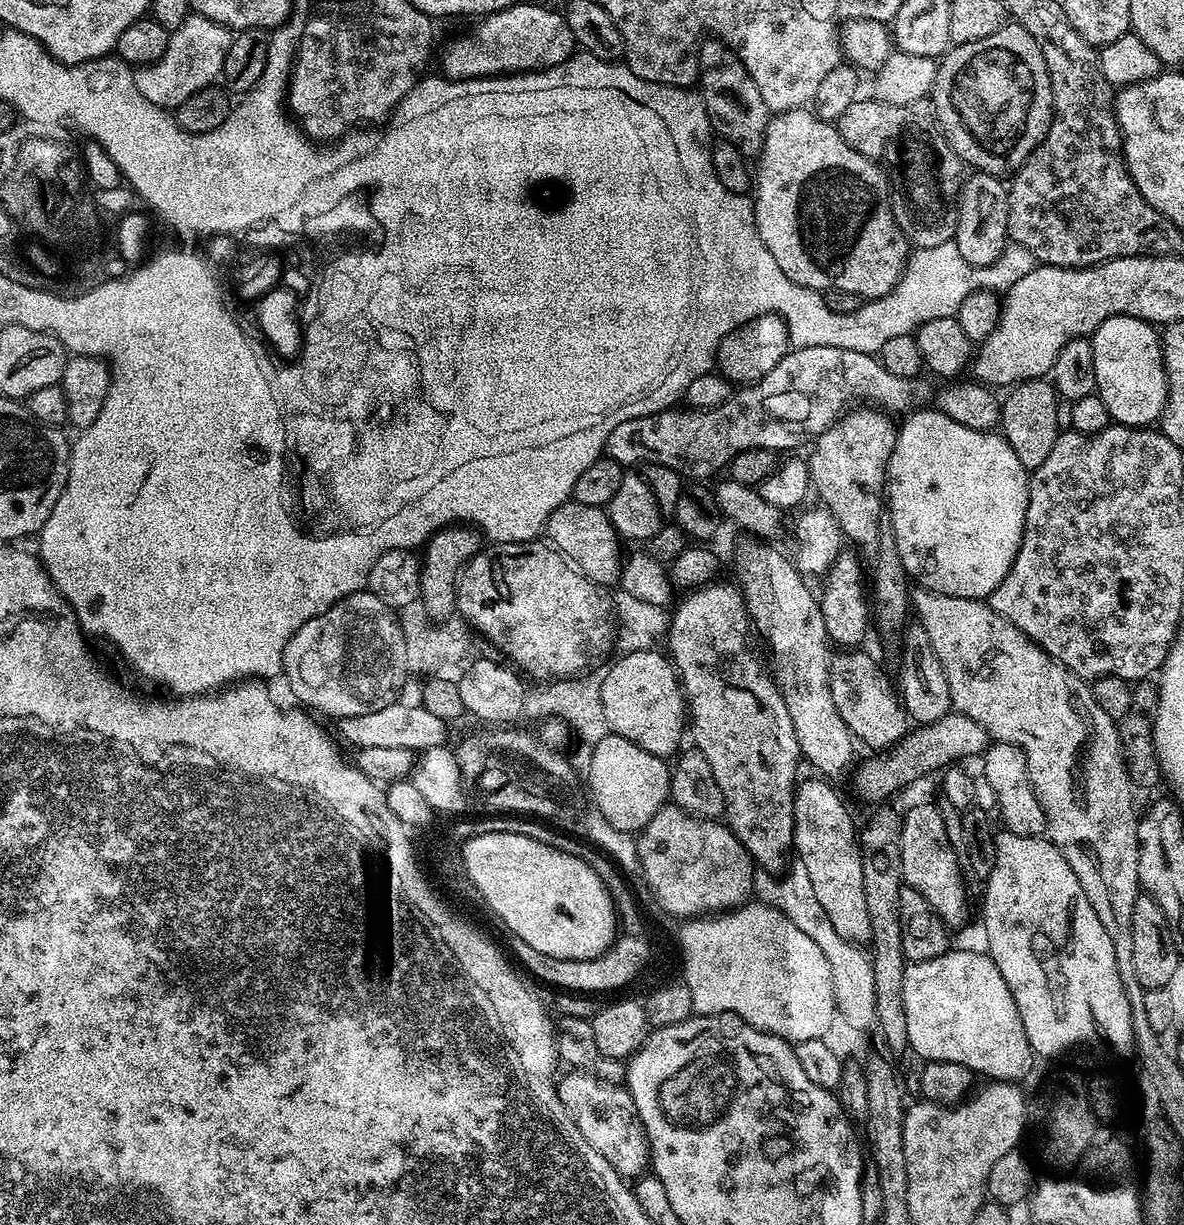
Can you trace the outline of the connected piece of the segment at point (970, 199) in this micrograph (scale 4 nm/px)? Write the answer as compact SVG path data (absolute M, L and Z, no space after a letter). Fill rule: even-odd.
M973 171L961 183L958 197L958 211L956 214L956 235L954 243L958 246L958 254L966 258L976 268L987 268L998 260L1009 243L1008 234L1008 188L1003 179L989 176L987 172Z

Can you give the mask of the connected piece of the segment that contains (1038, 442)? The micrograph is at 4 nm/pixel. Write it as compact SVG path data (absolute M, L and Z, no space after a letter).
M1051 379L1027 380L1015 385L1007 397L1003 397L1000 405L999 431L1009 446L1018 454L1018 462L1026 469L1037 468L1046 462L1050 450L1054 450L1054 442L1061 433L1058 426L1058 406L1061 397L1056 395L1056 388Z

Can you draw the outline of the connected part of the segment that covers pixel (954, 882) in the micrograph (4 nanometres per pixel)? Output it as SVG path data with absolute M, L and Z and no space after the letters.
M916 804L907 813L903 813L901 822L901 870L903 883L918 890L926 902L934 909L949 929L956 927L968 916L968 899L970 893L964 883L965 869L946 834L946 822L939 807L932 804Z

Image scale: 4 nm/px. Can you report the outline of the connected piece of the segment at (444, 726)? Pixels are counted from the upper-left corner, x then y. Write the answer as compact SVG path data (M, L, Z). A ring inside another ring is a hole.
M397 702L390 706L382 706L382 710L376 710L370 714L339 717L335 721L335 735L341 741L344 739L346 743L353 744L353 749L356 750L379 746L385 750L410 750L423 754L429 748L441 747L447 741L444 739L448 736L449 725L437 715L430 714L430 711L420 702L404 703Z

